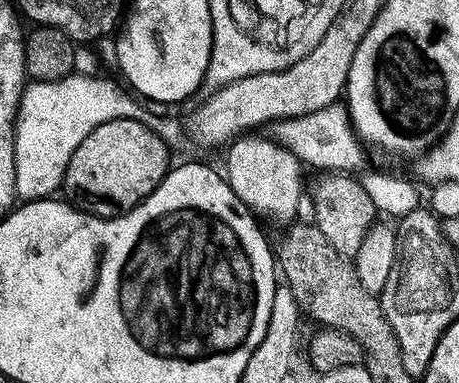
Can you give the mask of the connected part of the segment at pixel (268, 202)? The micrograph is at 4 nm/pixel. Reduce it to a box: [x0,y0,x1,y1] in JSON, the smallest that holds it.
[225,135,304,222]

